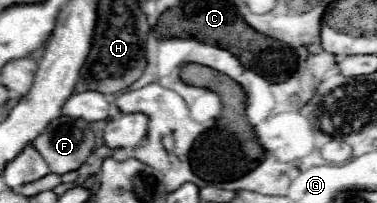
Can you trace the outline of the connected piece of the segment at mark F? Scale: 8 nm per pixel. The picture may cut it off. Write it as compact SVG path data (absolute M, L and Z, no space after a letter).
M63 115L53 121L31 145L47 161L51 173L65 175L85 163L93 151L95 135L87 121Z

